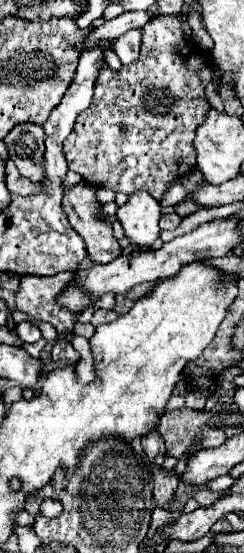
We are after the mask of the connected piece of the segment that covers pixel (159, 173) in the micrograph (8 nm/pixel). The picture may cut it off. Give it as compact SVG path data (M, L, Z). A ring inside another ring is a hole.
M157 16L145 26L147 32L143 32L139 62L123 66L119 72L113 72L107 64L103 66L91 106L77 116L75 128L67 136L63 150L67 168L81 174L85 182L125 194L147 190L153 198L161 200L179 176L195 168L195 128L209 112L205 88L217 78L217 70L215 64L211 64L211 56L201 48L197 50L197 46L185 38L181 16Z

